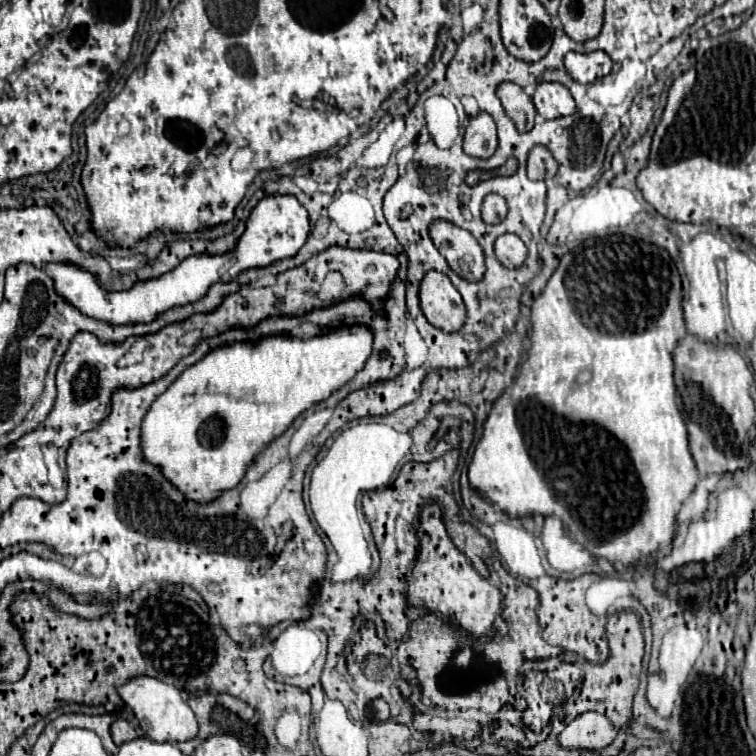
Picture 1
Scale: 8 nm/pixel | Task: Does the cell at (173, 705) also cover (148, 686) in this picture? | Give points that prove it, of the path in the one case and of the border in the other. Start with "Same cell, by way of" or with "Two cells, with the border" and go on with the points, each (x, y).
Same cell, by way of (175, 701)

